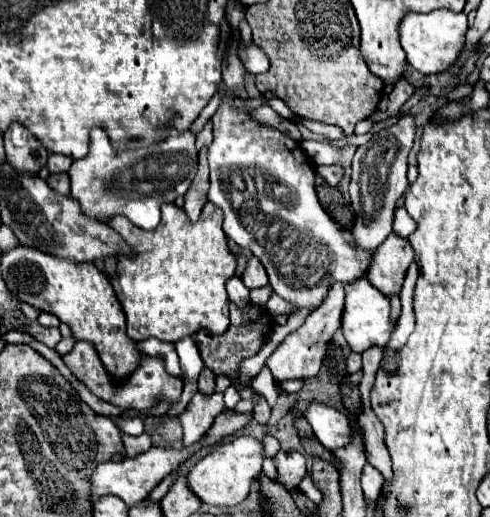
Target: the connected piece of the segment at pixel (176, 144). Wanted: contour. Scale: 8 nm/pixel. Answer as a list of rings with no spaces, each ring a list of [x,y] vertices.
[[[101,128],[91,130],[91,144],[89,154],[81,160],[75,160],[69,168],[69,180],[71,180],[71,198],[79,202],[81,212],[95,220],[109,222],[113,216],[125,216],[135,226],[143,230],[155,230],[155,226],[161,220],[161,206],[167,202],[173,202],[177,196],[185,196],[185,192],[191,186],[191,180],[197,172],[197,150],[195,150],[195,136],[187,130],[179,134],[177,130],[169,130],[169,138],[147,146],[139,150],[113,150],[107,134]]]

